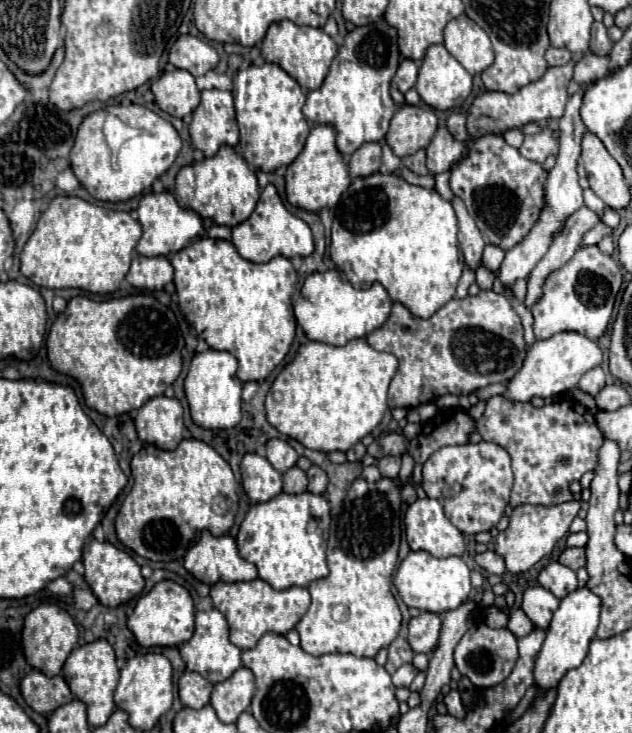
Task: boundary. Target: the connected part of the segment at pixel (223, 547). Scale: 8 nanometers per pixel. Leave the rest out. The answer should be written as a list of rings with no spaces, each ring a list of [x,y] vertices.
[[[209,531],[201,533],[201,539],[187,551],[185,567],[203,583],[217,581],[253,581],[257,567],[245,561],[231,535],[215,537]]]

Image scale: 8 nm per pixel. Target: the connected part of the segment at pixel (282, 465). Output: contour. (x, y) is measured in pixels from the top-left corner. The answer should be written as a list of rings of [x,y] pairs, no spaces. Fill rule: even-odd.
[[[269,439],[267,445],[265,445],[265,449],[267,449],[269,463],[277,471],[281,471],[281,473],[285,473],[287,469],[291,469],[297,463],[297,459],[299,459],[299,455],[295,453],[295,449],[287,441],[283,441],[283,439]]]

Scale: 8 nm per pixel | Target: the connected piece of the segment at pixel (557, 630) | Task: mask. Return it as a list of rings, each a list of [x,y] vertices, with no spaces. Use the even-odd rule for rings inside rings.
[[[577,587],[567,597],[561,599],[561,605],[553,613],[553,621],[547,629],[547,639],[535,659],[535,685],[539,685],[541,691],[557,687],[559,679],[569,669],[581,665],[599,625],[599,611],[601,611],[601,597],[595,595],[589,587]]]

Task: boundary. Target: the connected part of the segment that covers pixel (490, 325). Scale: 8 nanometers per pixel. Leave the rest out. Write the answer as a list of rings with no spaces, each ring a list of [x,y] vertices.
[[[493,289],[479,291],[475,297],[467,295],[465,299],[451,299],[429,319],[419,319],[411,315],[411,311],[401,303],[393,303],[389,319],[381,327],[377,327],[371,335],[367,335],[367,343],[373,349],[387,351],[399,359],[399,369],[389,387],[391,409],[393,407],[409,409],[423,403],[431,403],[433,399],[445,393],[469,395],[491,383],[507,383],[523,367],[523,359],[527,353],[519,315],[513,315],[511,305],[501,305],[501,293],[495,293]]]

